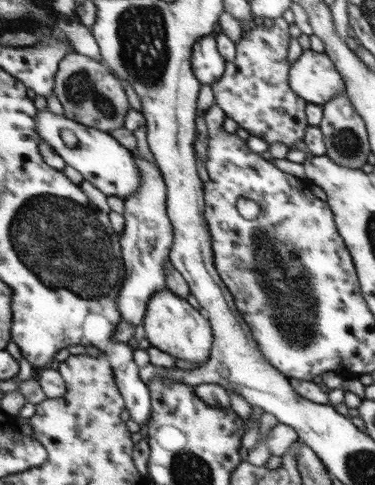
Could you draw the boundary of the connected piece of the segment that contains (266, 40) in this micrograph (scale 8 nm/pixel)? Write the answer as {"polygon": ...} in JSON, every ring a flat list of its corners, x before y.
{"polygon":[[281,17,272,19,270,28,260,23,250,31,243,31,240,41,235,44,235,56,230,62,225,62,224,74,216,83,210,84,213,102,225,118,234,120,238,128,243,128,249,136,262,137,268,145,272,142,282,142,288,148,292,144,304,139,305,128,309,126,305,120,305,107,308,103,302,100,297,93,289,87,289,63,286,61,289,42,289,24]]}

